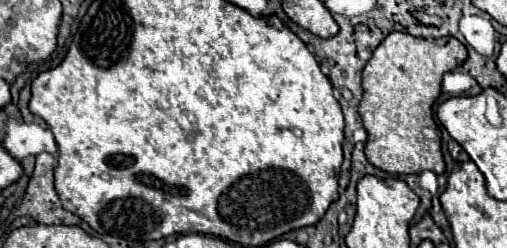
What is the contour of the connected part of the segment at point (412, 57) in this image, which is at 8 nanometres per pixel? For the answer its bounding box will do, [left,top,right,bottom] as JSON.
[359,32,467,174]

